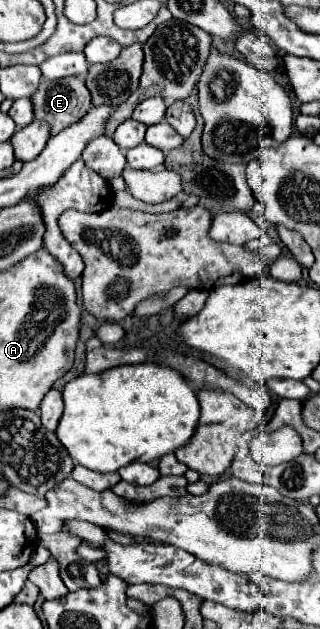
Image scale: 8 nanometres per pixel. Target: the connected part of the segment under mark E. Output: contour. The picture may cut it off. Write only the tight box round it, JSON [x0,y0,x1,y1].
[30,76,90,136]

